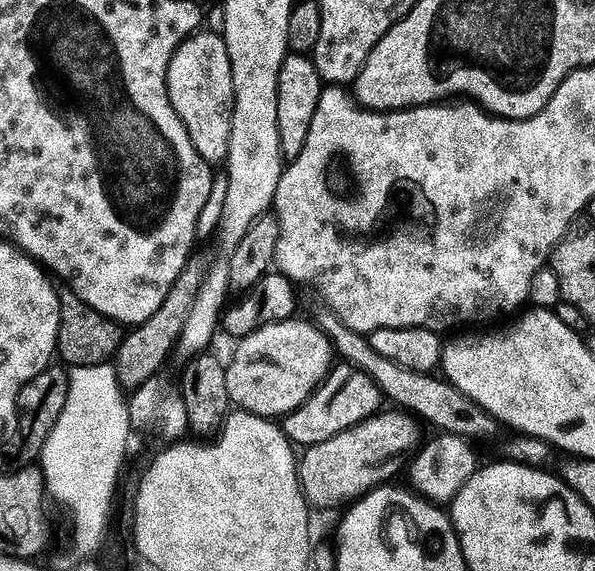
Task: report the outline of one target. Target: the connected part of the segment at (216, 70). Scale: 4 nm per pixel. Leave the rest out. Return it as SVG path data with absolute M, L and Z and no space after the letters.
M201 30L188 37L170 61L167 87L170 103L185 124L198 154L212 166L224 165L232 135L236 90L233 88L233 68L228 45L222 35Z

